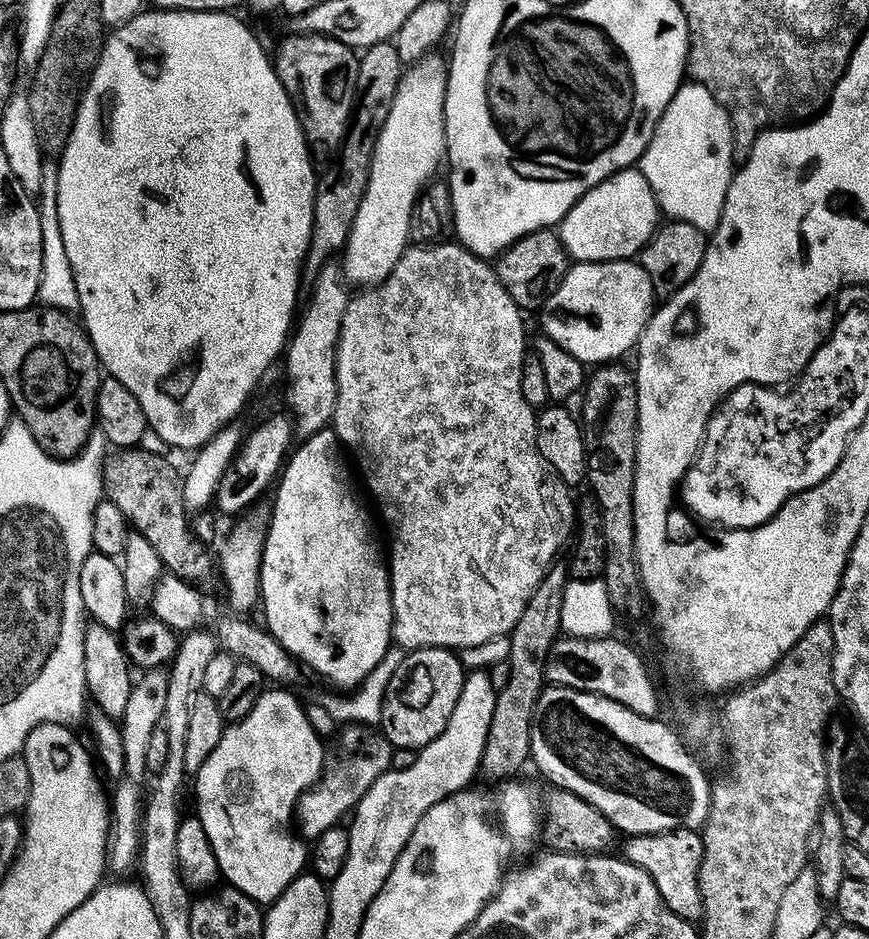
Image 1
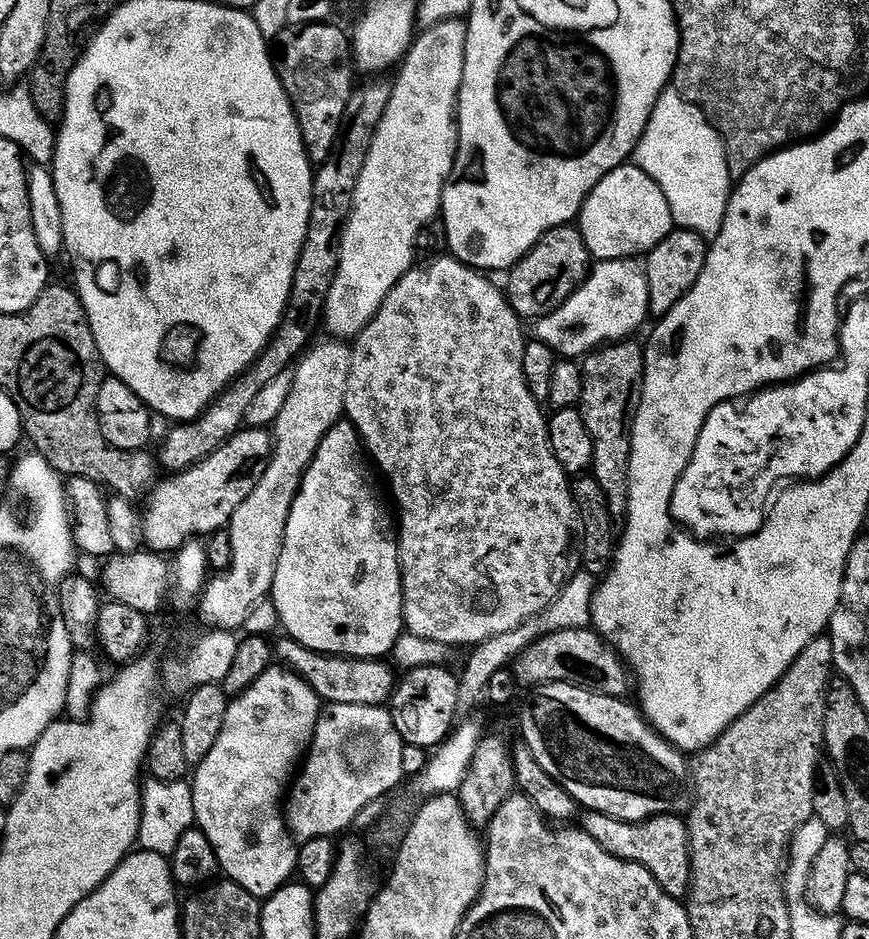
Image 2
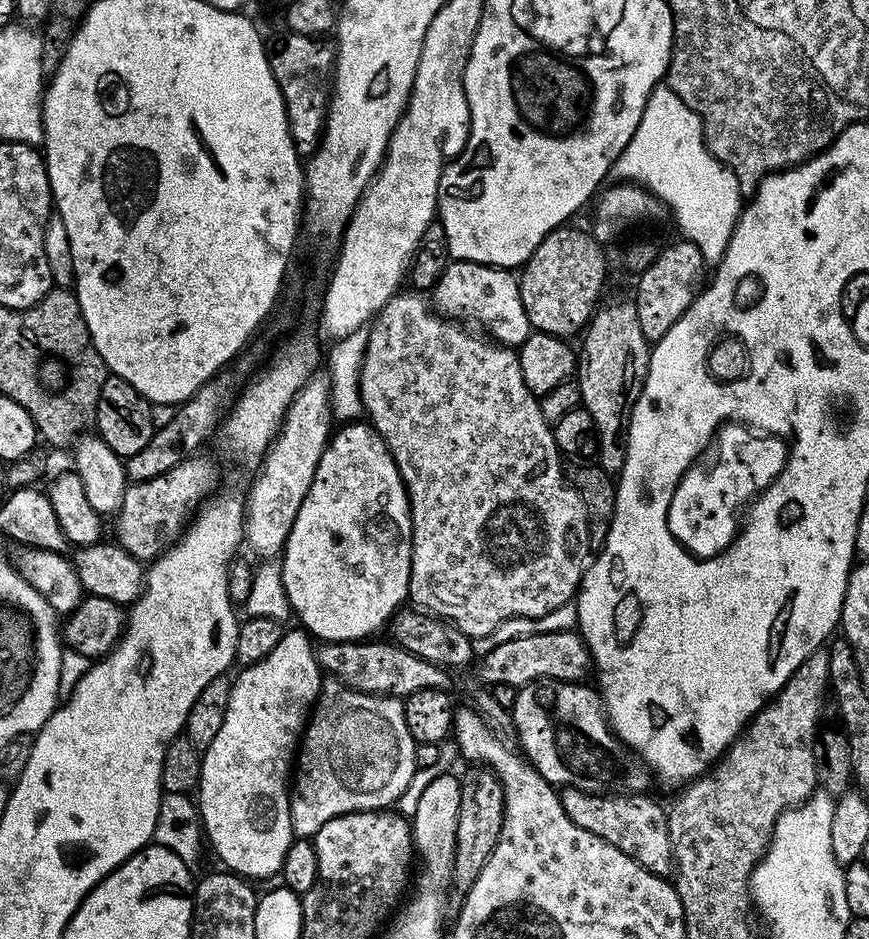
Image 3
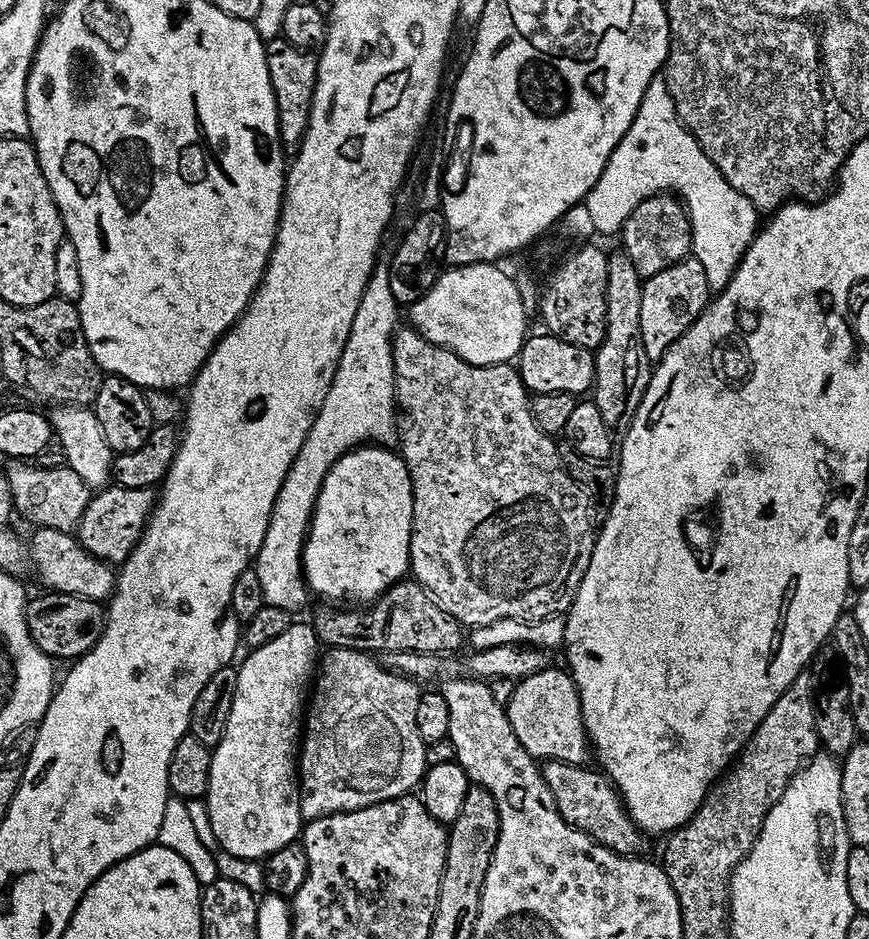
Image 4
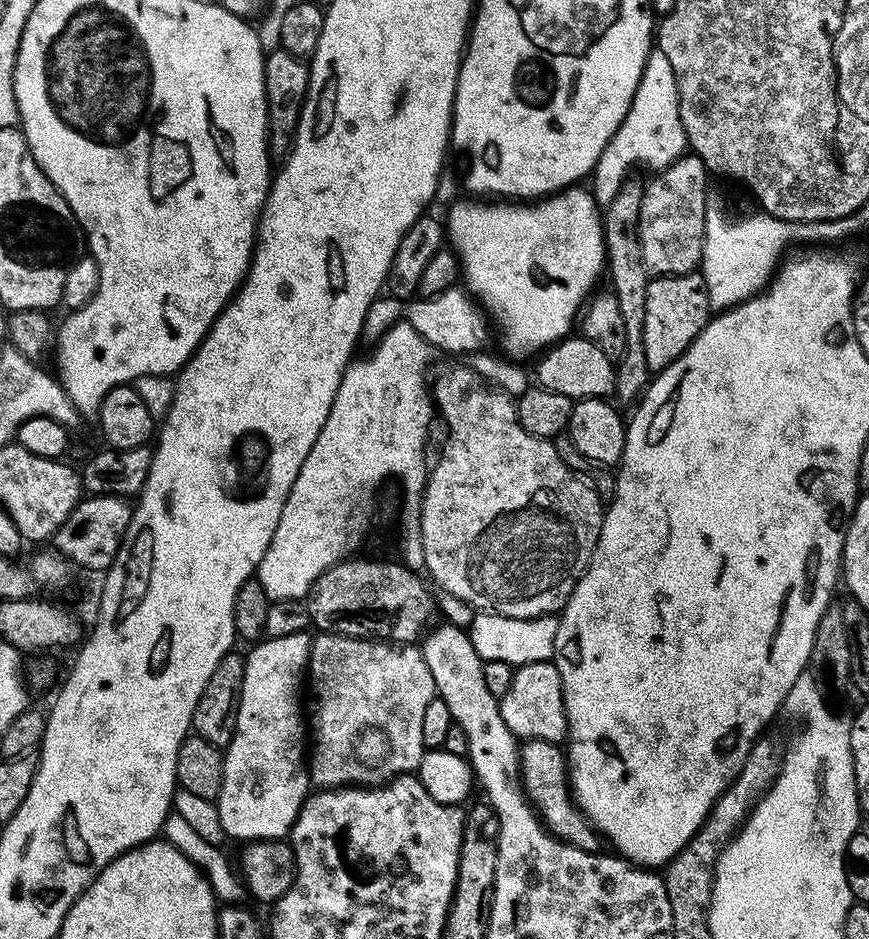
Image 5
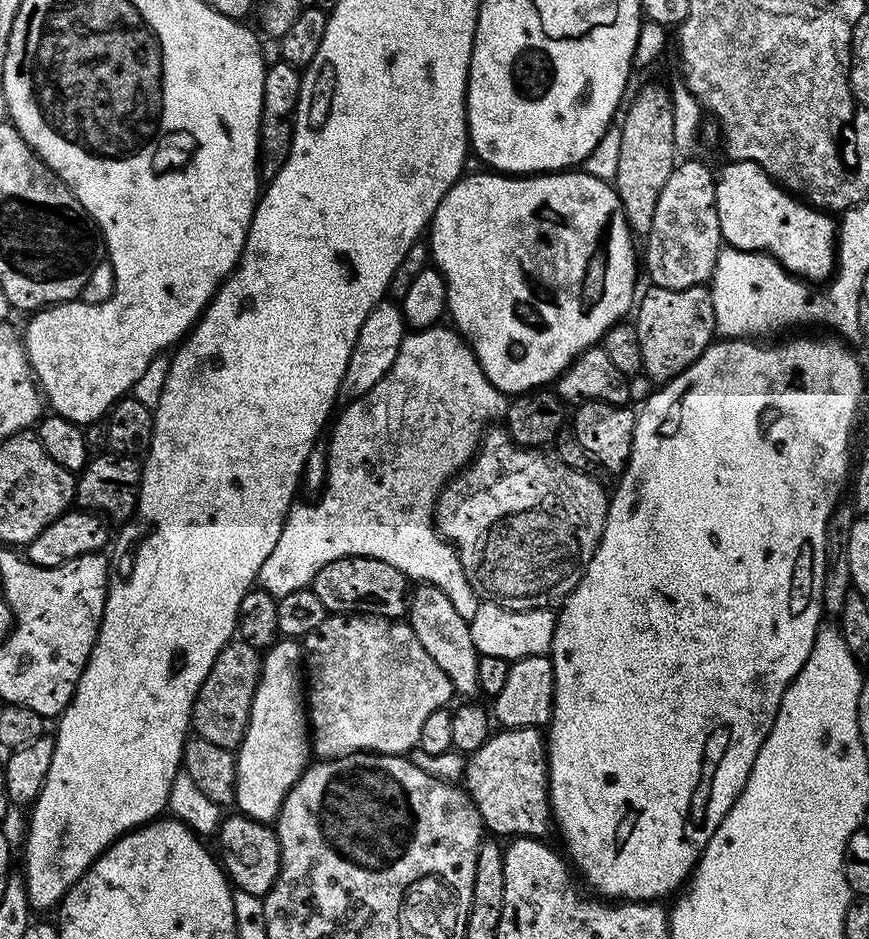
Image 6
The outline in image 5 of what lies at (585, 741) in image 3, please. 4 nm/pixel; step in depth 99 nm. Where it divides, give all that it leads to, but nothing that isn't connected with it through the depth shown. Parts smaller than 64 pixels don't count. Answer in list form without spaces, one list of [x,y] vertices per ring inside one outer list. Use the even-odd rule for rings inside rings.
[[[551,659],[521,664],[513,671],[510,688],[499,699],[502,722],[521,741],[545,740],[560,744],[568,734],[568,719],[564,709],[562,678]]]

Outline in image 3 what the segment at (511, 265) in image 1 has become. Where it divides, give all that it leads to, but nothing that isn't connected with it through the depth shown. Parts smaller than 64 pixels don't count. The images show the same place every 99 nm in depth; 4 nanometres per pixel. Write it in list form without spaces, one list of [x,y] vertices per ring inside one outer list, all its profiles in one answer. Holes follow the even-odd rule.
[[[561,226],[546,234],[518,276],[522,304],[531,327],[561,338],[572,338],[575,332],[577,335],[587,328],[601,303],[604,279],[608,276],[602,244],[591,231],[572,227]]]

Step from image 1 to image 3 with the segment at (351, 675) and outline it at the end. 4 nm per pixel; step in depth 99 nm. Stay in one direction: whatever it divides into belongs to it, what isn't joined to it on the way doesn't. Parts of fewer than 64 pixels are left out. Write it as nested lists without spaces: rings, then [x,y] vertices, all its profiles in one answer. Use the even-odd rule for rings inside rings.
[[[348,422],[343,425],[340,433],[333,435],[324,449],[318,470],[314,474],[314,483],[306,494],[302,506],[298,510],[298,518],[294,518],[294,526],[290,530],[288,540],[284,544],[282,559],[279,561],[280,573],[288,601],[295,619],[300,619],[303,631],[311,634],[317,641],[331,642],[334,640],[367,640],[389,627],[390,621],[398,610],[405,607],[409,599],[410,570],[412,569],[412,514],[408,506],[408,491],[400,477],[398,466],[390,454],[384,439],[377,434],[368,422]]]

